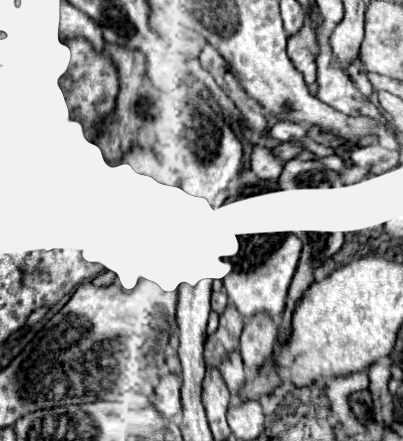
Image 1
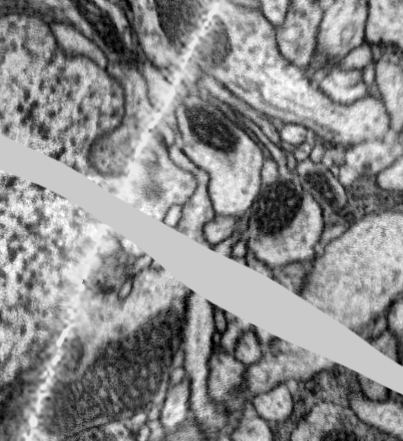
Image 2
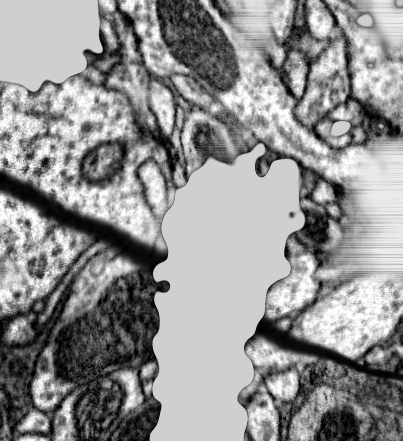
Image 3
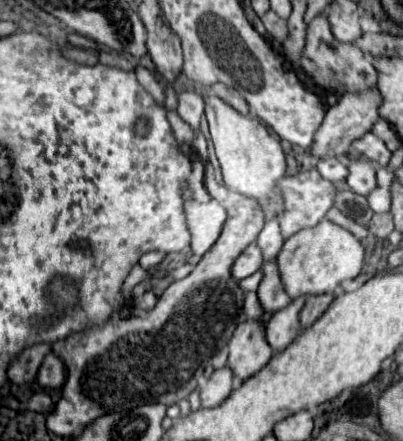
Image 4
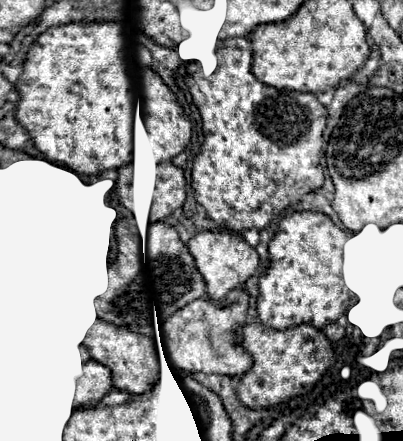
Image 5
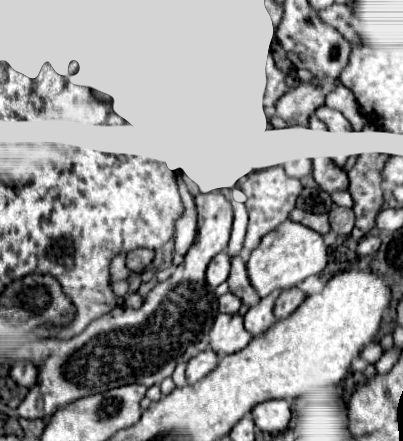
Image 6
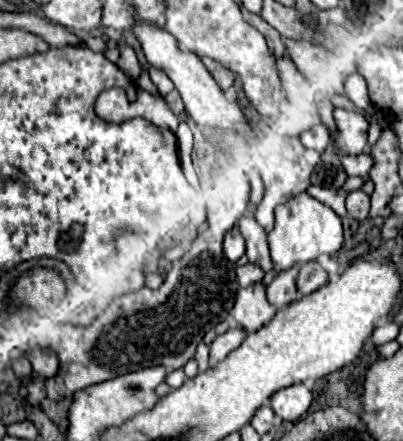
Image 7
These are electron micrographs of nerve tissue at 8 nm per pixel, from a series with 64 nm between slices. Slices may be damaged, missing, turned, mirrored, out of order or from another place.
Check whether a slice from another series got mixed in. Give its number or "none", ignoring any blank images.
5

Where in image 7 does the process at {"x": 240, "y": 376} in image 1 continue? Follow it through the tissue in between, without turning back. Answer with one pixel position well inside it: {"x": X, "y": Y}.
{"x": 282, "y": 293}

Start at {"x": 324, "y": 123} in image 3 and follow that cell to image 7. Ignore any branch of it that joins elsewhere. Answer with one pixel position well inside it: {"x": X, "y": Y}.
{"x": 353, "y": 135}

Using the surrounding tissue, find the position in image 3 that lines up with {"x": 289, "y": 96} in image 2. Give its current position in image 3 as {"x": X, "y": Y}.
{"x": 287, "y": 130}

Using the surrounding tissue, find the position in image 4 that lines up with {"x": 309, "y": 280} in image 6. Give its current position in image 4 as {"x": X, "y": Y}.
{"x": 342, "y": 282}

